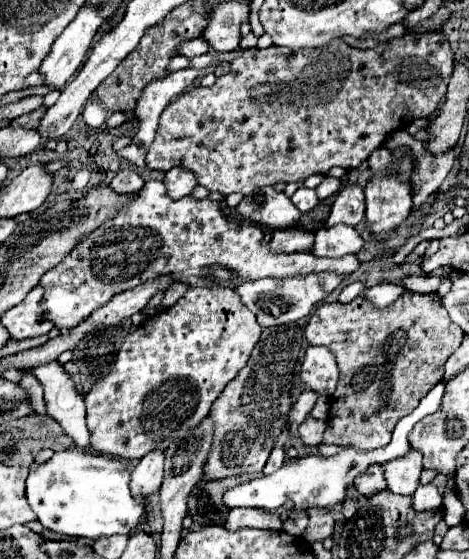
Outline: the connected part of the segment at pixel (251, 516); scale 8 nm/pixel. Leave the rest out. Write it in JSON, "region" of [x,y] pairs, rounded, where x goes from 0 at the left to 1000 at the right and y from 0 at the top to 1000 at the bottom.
{"region":[[[499,909],[490,912],[482,934],[482,948],[507,948],[507,945],[571,945],[571,948],[601,948],[601,930],[588,919],[559,916],[550,909]]]}

